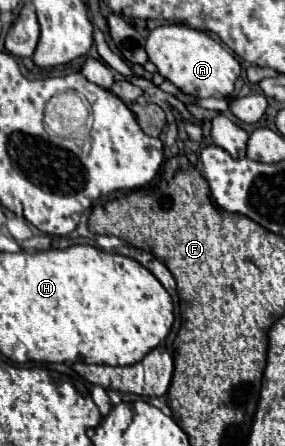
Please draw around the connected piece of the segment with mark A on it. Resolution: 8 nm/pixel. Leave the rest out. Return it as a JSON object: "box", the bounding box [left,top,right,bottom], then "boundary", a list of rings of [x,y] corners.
{"box":[146,24,240,98],"boundary":[[[162,24],[150,30],[146,38],[146,52],[166,80],[176,84],[182,92],[194,94],[198,98],[228,98],[234,92],[234,84],[240,76],[238,60],[220,42],[206,32],[186,26]]]}

